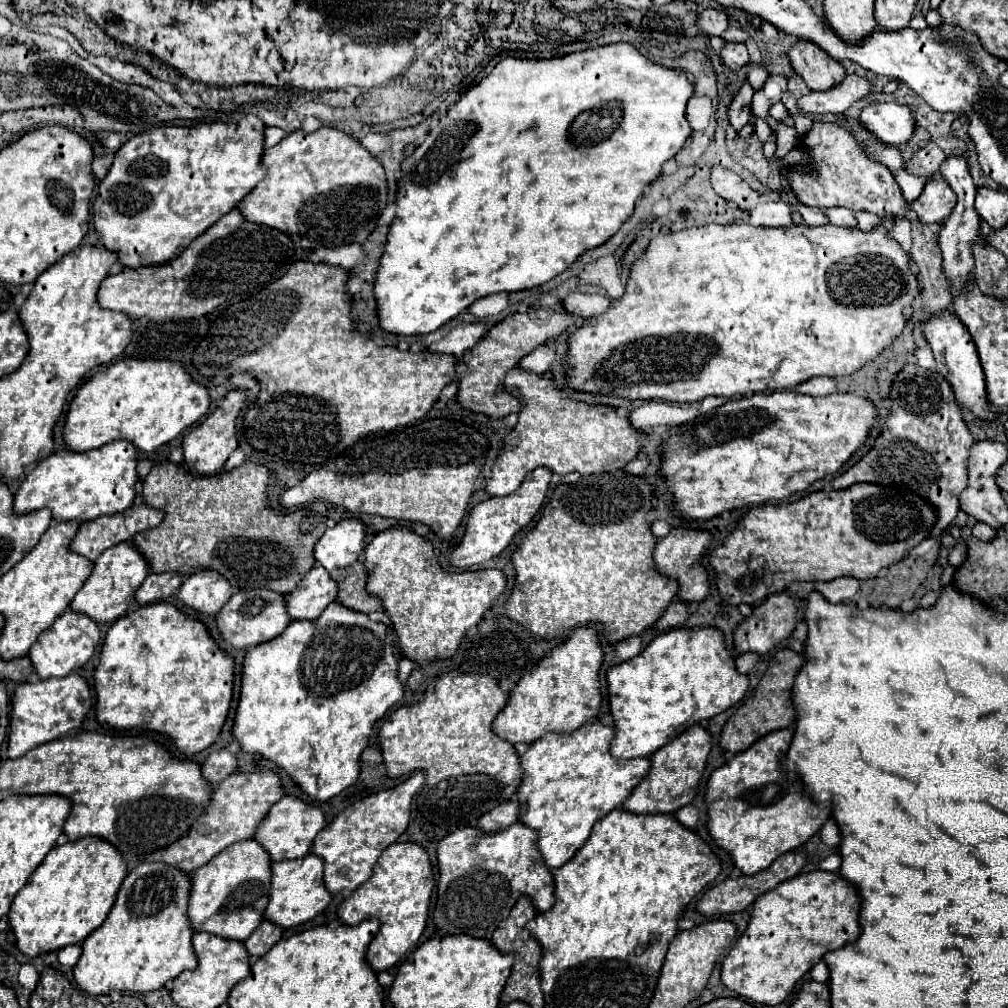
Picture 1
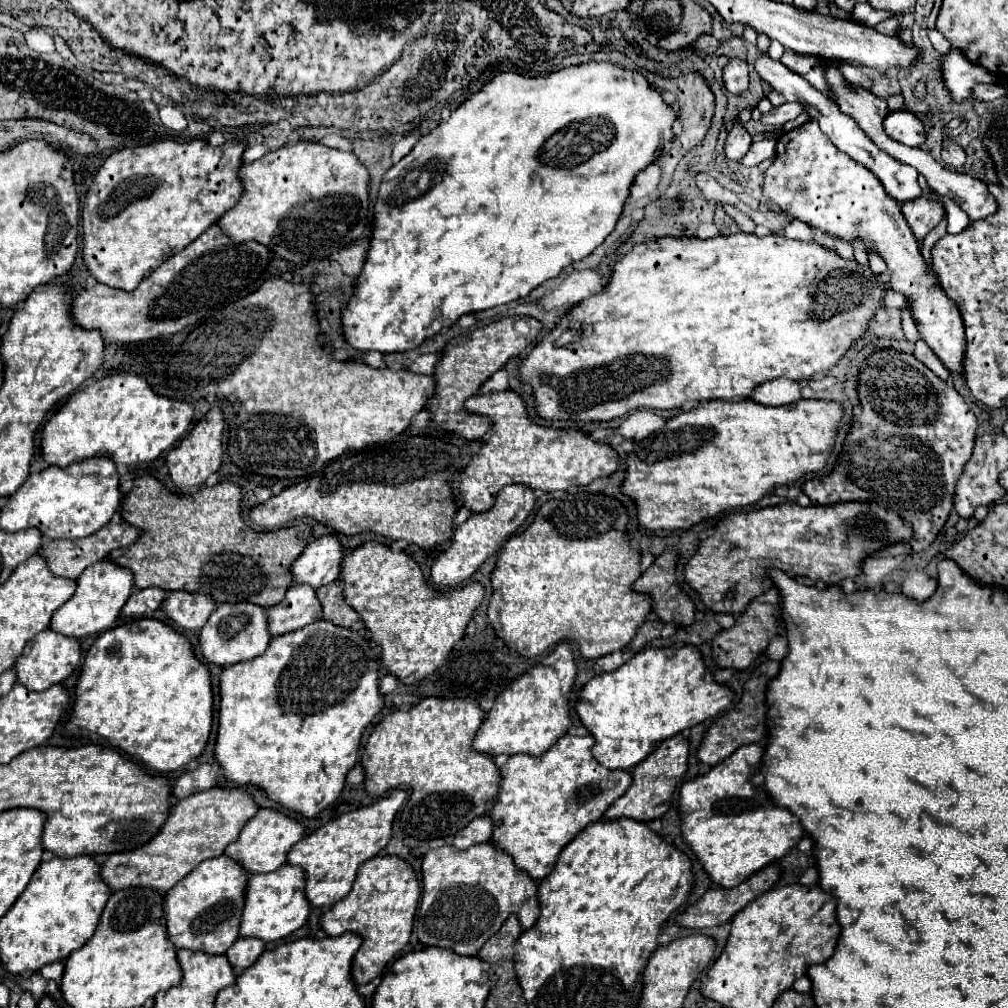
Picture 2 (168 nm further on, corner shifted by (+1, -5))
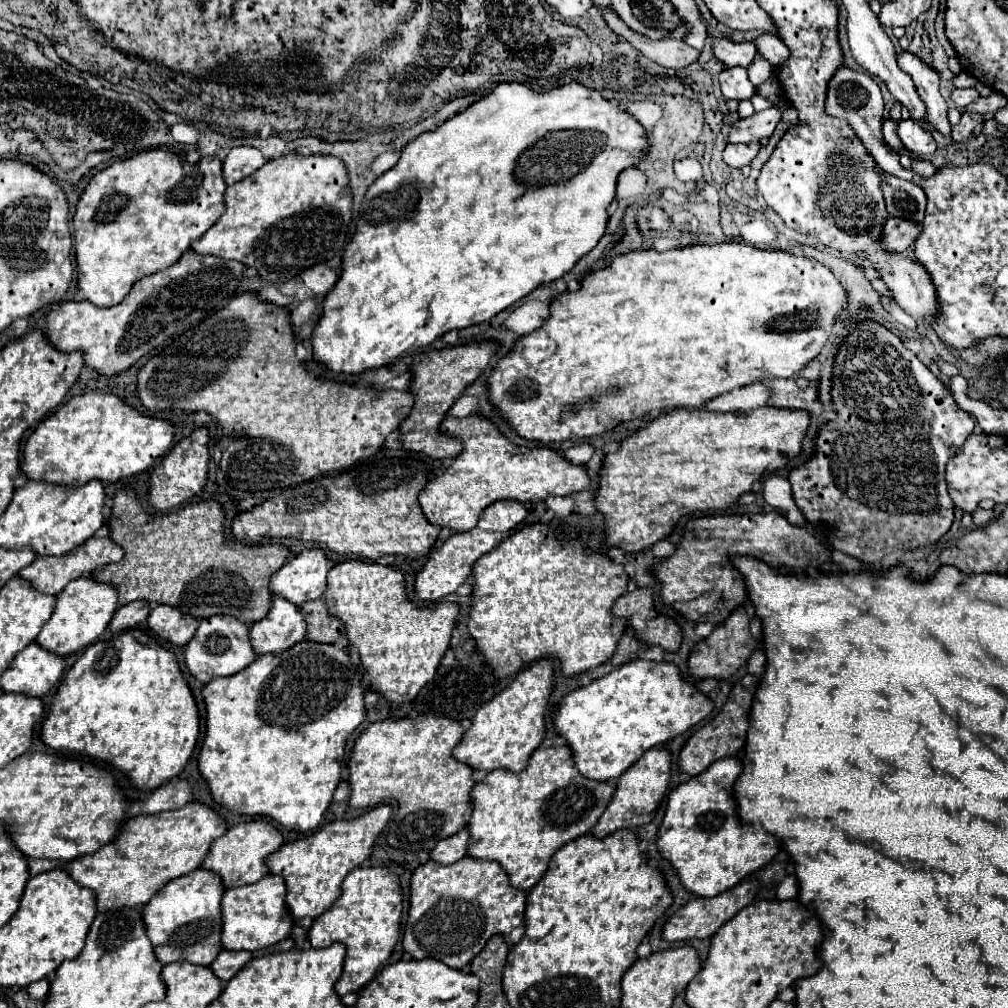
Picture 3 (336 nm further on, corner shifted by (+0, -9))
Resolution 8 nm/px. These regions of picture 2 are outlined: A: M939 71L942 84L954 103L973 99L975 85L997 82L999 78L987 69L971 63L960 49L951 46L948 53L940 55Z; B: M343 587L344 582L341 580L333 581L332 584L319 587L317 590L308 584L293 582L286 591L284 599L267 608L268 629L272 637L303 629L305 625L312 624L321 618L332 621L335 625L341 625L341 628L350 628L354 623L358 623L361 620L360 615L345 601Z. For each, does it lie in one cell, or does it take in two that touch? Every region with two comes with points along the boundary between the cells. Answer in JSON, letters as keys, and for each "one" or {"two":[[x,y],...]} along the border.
{"A":"one","B":{"two":[[317,590],[316,594],[320,603],[321,617]]}}

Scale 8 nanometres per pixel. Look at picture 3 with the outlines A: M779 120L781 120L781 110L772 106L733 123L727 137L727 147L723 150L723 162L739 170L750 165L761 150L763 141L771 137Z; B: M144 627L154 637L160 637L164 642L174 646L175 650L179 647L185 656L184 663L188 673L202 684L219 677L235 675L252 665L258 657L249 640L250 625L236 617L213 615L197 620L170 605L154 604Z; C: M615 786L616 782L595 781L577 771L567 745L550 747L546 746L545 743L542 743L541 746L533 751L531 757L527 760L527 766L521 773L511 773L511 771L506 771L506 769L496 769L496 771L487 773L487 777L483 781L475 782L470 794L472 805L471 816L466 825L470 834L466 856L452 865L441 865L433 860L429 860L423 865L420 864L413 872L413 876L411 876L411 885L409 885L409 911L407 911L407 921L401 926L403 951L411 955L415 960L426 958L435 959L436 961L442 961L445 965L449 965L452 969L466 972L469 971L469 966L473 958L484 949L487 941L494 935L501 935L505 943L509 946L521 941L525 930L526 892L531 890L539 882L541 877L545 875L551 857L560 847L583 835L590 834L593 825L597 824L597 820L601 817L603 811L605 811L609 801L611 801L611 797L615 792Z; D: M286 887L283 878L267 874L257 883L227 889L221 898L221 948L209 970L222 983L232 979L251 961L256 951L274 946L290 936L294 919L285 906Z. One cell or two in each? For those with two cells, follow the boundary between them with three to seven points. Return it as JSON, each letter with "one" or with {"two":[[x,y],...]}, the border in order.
{"A":{"two":[[762,141],[755,140],[728,144]]},"B":{"two":[[200,620],[194,633],[182,650]]},"C":{"two":[[466,856],[494,860],[503,869],[508,880],[515,887],[525,892]]},"D":{"two":[[222,949],[249,950],[253,953]]}}

